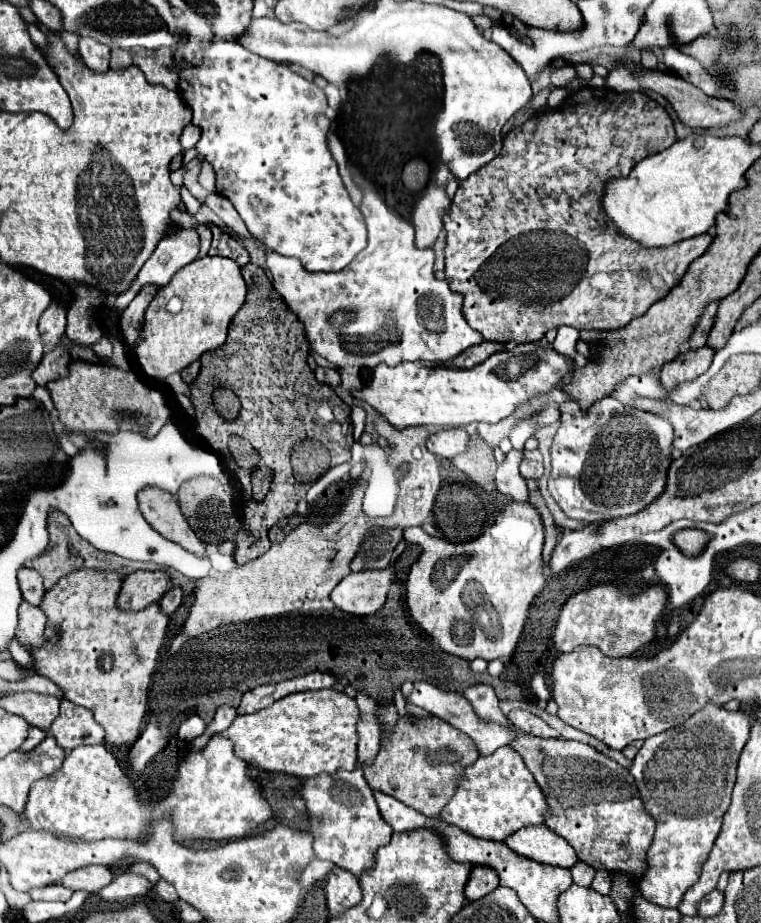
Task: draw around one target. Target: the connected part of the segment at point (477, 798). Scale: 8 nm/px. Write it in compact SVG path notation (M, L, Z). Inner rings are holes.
M498 748L494 754L480 756L462 772L456 794L444 806L440 818L472 836L502 842L522 826L542 824L546 808L546 798L520 754L512 748Z

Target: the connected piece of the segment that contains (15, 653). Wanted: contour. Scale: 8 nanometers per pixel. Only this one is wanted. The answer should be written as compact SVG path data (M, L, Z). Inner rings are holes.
M12 638L12 640L8 642L8 652L12 654L12 660L14 660L14 662L32 668L32 658L30 658L30 654L24 650L24 646L20 646L20 644L16 642L16 638Z

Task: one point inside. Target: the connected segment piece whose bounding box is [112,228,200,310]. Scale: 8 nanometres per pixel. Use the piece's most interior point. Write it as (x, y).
(173, 252)

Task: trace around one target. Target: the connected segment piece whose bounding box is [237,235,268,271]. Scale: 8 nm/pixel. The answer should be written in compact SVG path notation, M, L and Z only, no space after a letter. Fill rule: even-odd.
M237 235L237 238L240 238L244 241L246 250L250 256L250 262L262 267L265 271L268 271L266 268L266 256L263 250L258 248L251 240L243 238Z

